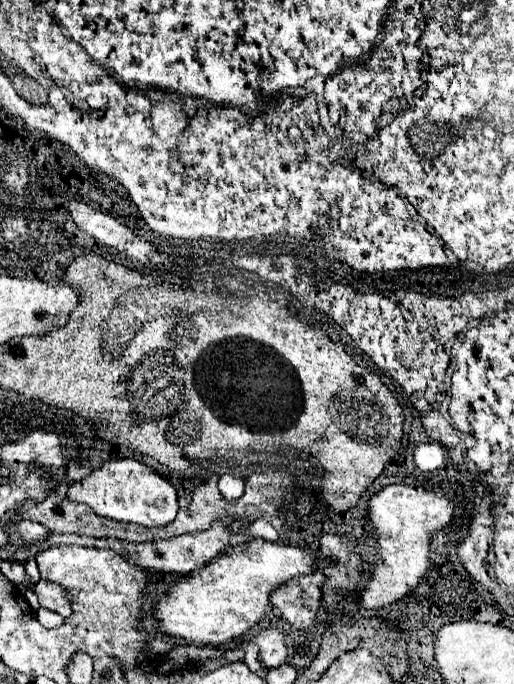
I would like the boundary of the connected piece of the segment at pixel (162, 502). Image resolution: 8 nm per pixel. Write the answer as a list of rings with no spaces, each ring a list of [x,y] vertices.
[[[117,458],[103,462],[85,480],[71,484],[67,490],[67,498],[87,504],[99,516],[141,524],[147,528],[167,526],[175,520],[179,510],[175,488],[165,478],[155,474],[149,466],[133,458]]]

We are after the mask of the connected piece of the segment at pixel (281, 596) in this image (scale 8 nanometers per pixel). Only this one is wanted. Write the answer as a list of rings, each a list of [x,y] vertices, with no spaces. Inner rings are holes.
[[[319,570],[309,576],[295,576],[271,592],[271,602],[279,606],[293,628],[305,630],[319,610],[323,582],[325,576]]]

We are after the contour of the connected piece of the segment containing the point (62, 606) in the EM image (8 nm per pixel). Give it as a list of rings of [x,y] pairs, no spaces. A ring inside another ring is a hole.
[[[41,580],[35,590],[33,590],[39,598],[39,606],[41,608],[47,608],[51,612],[57,612],[61,614],[63,618],[71,616],[71,604],[67,600],[67,596],[63,596],[63,588],[59,588],[57,584],[51,584],[51,582],[45,582]]]

